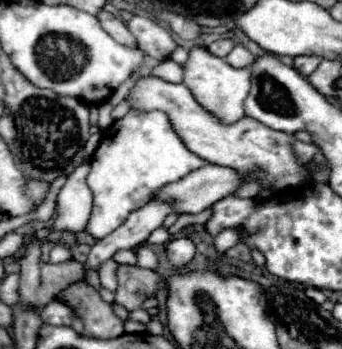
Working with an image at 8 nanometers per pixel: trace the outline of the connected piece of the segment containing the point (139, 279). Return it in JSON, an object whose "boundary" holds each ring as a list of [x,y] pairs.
{"boundary":[[[118,265],[116,277],[118,277],[116,303],[126,307],[128,311],[140,309],[140,303],[146,297],[154,295],[162,285],[160,277],[154,271],[142,269],[138,265]]]}

